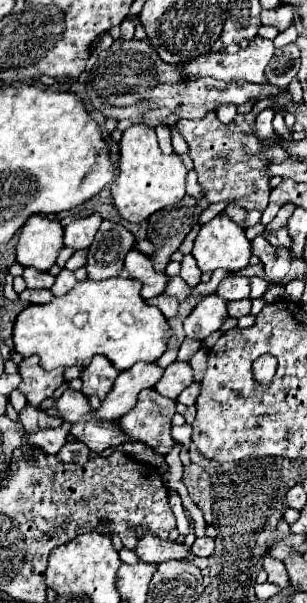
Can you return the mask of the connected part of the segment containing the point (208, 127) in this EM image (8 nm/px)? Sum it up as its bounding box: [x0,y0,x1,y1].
[175,100,271,212]

